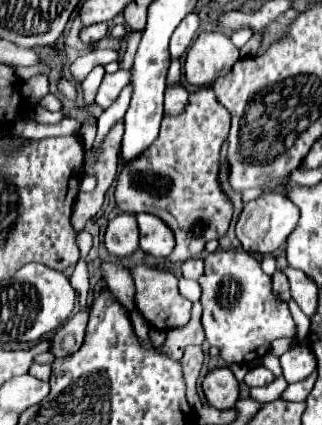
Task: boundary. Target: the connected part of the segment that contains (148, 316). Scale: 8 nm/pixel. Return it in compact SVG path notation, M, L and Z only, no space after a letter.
M144 264L132 266L130 274L132 274L134 286L136 286L136 296L134 296L136 308L144 316L148 326L152 326L160 332L168 332L168 330L182 328L182 326L188 324L192 302L178 292L178 276L174 276L168 270L150 268L150 266L144 266Z

